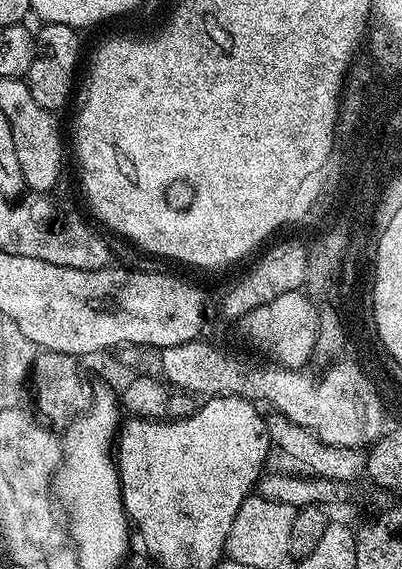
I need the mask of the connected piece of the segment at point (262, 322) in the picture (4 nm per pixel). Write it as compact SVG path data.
M291 291L279 295L265 306L256 307L239 319L240 330L247 342L260 350L269 361L285 368L303 369L314 348L319 343L319 309L314 308L313 299L303 291Z

